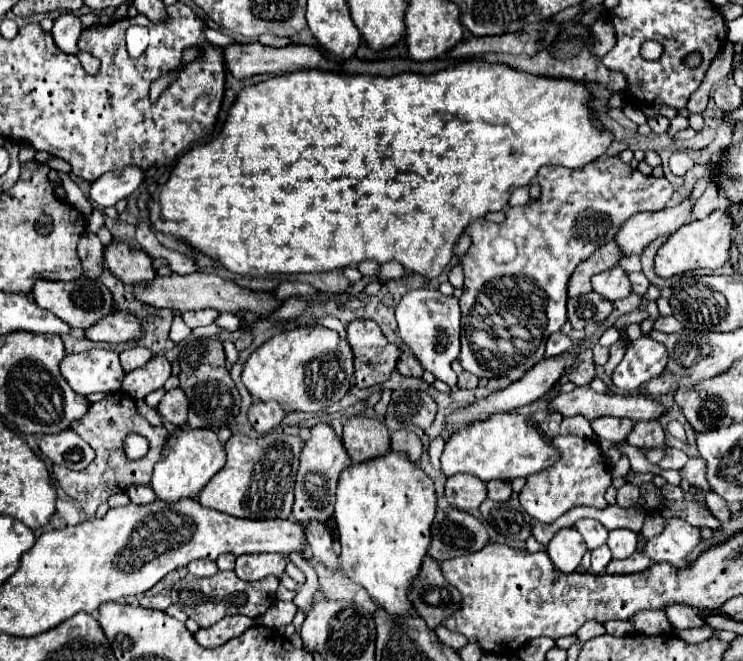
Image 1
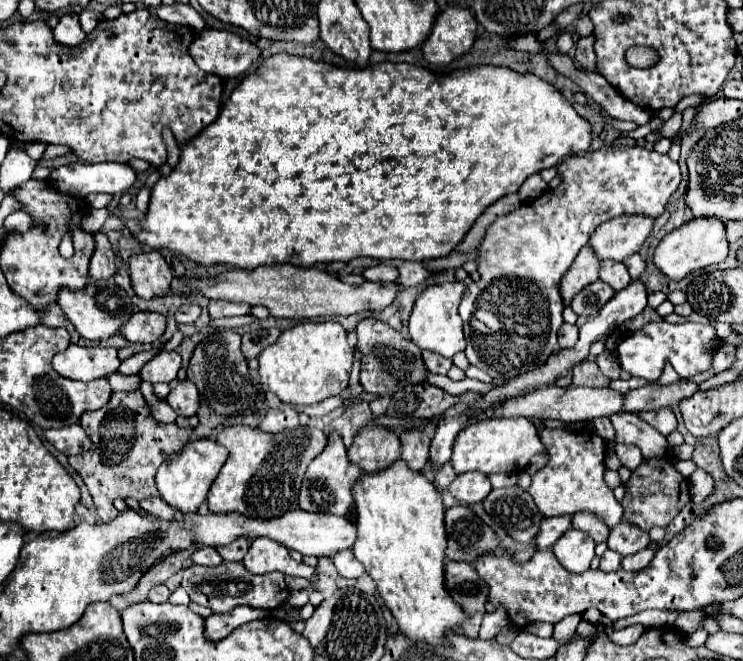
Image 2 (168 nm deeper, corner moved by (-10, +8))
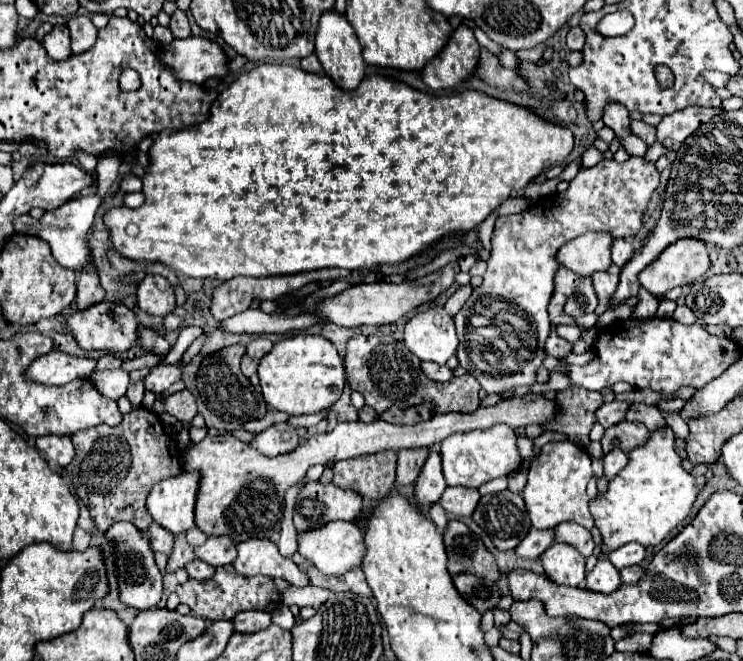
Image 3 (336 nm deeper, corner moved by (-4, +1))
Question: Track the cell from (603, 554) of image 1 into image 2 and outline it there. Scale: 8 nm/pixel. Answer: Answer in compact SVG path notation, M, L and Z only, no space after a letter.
M605 550L605 554L601 556L601 564L599 564L599 570L603 572L615 572L621 568L621 556L613 550Z

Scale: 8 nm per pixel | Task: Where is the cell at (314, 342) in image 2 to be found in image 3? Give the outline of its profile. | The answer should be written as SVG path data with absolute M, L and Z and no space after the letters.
M295 335L273 345L273 349L259 363L261 391L277 411L289 415L307 415L329 409L343 393L345 367L335 345L321 335Z

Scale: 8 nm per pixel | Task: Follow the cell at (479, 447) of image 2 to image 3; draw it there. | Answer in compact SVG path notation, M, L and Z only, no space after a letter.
M505 423L493 425L485 431L449 435L449 439L441 441L439 451L443 459L443 475L447 485L463 485L477 489L495 477L503 477L517 471L523 463L517 449L517 433Z

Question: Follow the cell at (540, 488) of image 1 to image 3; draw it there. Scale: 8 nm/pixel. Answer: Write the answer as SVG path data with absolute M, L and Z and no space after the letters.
M573 441L545 443L541 447L541 455L529 467L529 481L523 489L525 507L533 527L551 529L563 521L575 521L587 529L593 529L595 519L589 511L589 497L585 493L591 477L591 457L583 447L575 445Z

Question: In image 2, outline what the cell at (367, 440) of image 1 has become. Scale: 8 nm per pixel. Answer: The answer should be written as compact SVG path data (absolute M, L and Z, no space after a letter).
M367 424L355 436L347 456L361 468L363 474L381 472L401 456L399 436L377 424Z

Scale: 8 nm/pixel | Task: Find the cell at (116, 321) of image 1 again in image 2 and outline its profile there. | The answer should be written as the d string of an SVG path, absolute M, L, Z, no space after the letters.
M137 312L131 320L121 328L121 334L129 342L155 342L165 332L165 316L157 312Z

